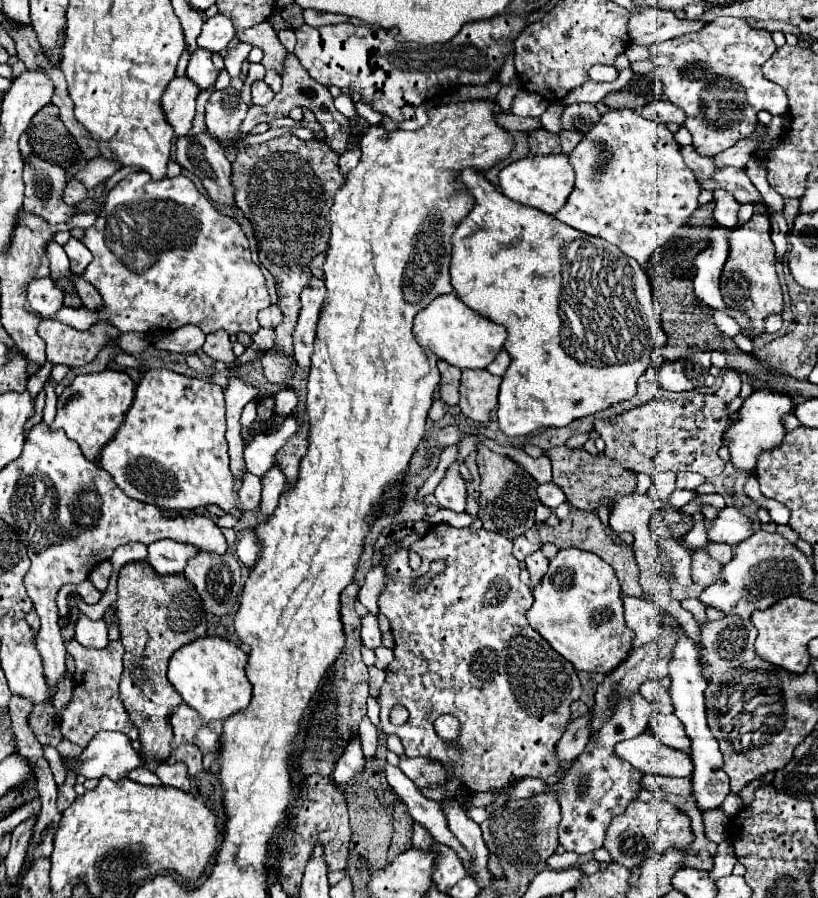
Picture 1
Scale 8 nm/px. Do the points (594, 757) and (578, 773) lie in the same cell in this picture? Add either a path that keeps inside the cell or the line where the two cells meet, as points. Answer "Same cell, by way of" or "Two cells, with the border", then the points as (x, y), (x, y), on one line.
Same cell, by way of (588, 766)

